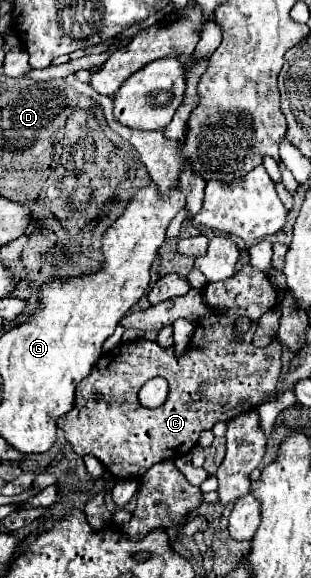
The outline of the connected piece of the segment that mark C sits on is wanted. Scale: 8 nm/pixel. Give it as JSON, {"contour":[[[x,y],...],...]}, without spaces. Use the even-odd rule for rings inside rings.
{"contour":[[[244,265],[230,279],[208,283],[204,287],[204,299],[216,313],[202,319],[196,325],[192,343],[182,359],[174,355],[174,349],[162,349],[158,347],[158,343],[148,339],[120,343],[118,347],[106,351],[94,365],[92,373],[78,383],[72,411],[58,419],[58,427],[64,431],[64,437],[74,447],[74,451],[80,457],[94,455],[104,465],[104,469],[110,475],[114,475],[114,479],[136,479],[140,469],[150,469],[160,461],[184,457],[194,449],[200,433],[204,429],[212,429],[216,421],[228,423],[230,419],[234,419],[234,415],[240,415],[242,411],[250,411],[250,407],[258,407],[268,397],[274,399],[272,391],[278,383],[278,371],[282,367],[280,343],[274,341],[266,349],[258,349],[252,345],[252,335],[260,315],[276,305],[278,291],[274,291],[274,287],[270,285],[270,281],[262,271],[254,269],[252,265]],[[238,317],[248,317],[252,321],[252,327],[242,335],[234,333],[234,325]],[[152,377],[164,377],[168,381],[168,399],[164,405],[156,409],[142,407],[138,401],[140,387]]]}

